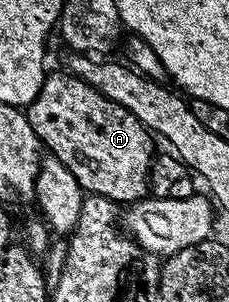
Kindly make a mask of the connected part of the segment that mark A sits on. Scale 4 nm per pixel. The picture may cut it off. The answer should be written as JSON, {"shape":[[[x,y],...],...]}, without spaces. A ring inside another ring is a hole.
{"shape":[[[61,69],[45,74],[38,97],[26,109],[29,125],[45,148],[66,165],[66,169],[77,178],[78,185],[85,192],[101,195],[117,205],[143,200],[150,191],[150,172],[154,166],[152,159],[153,136],[148,128],[134,117],[132,111],[110,101],[98,89],[94,89],[77,75]]]}

